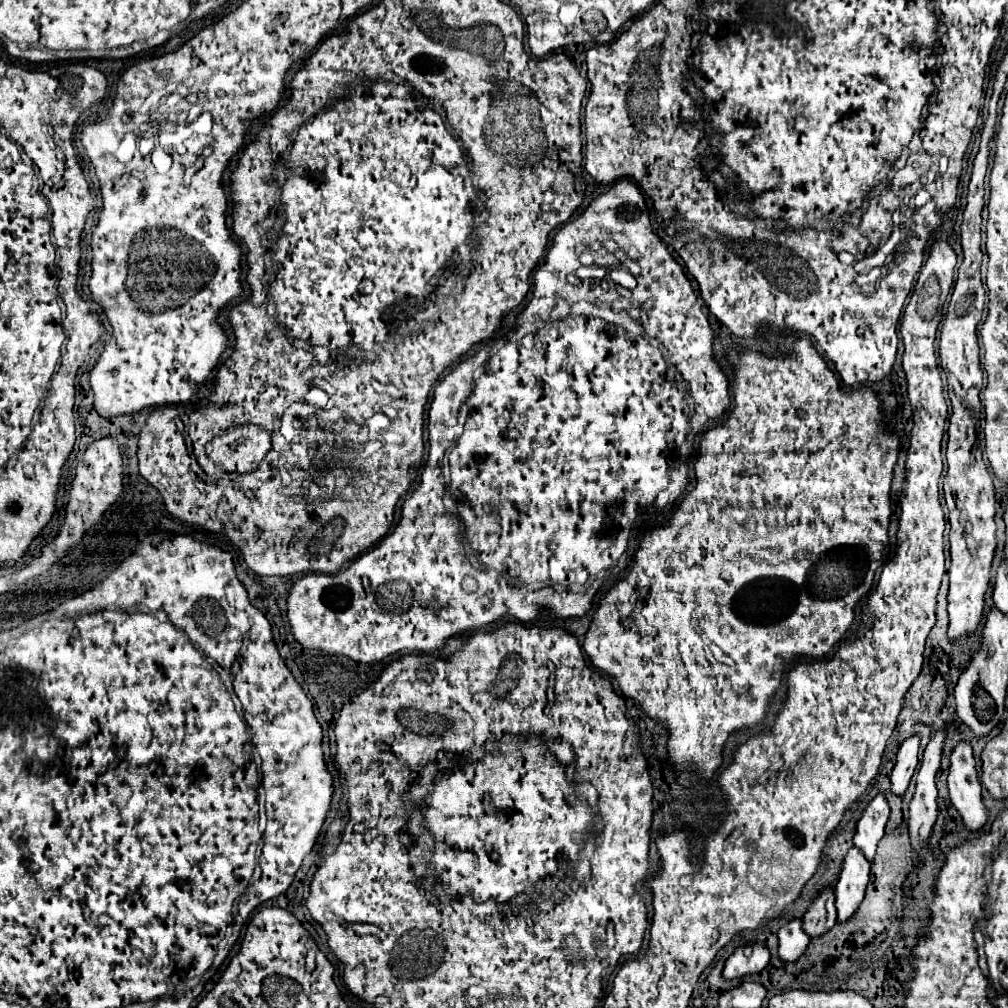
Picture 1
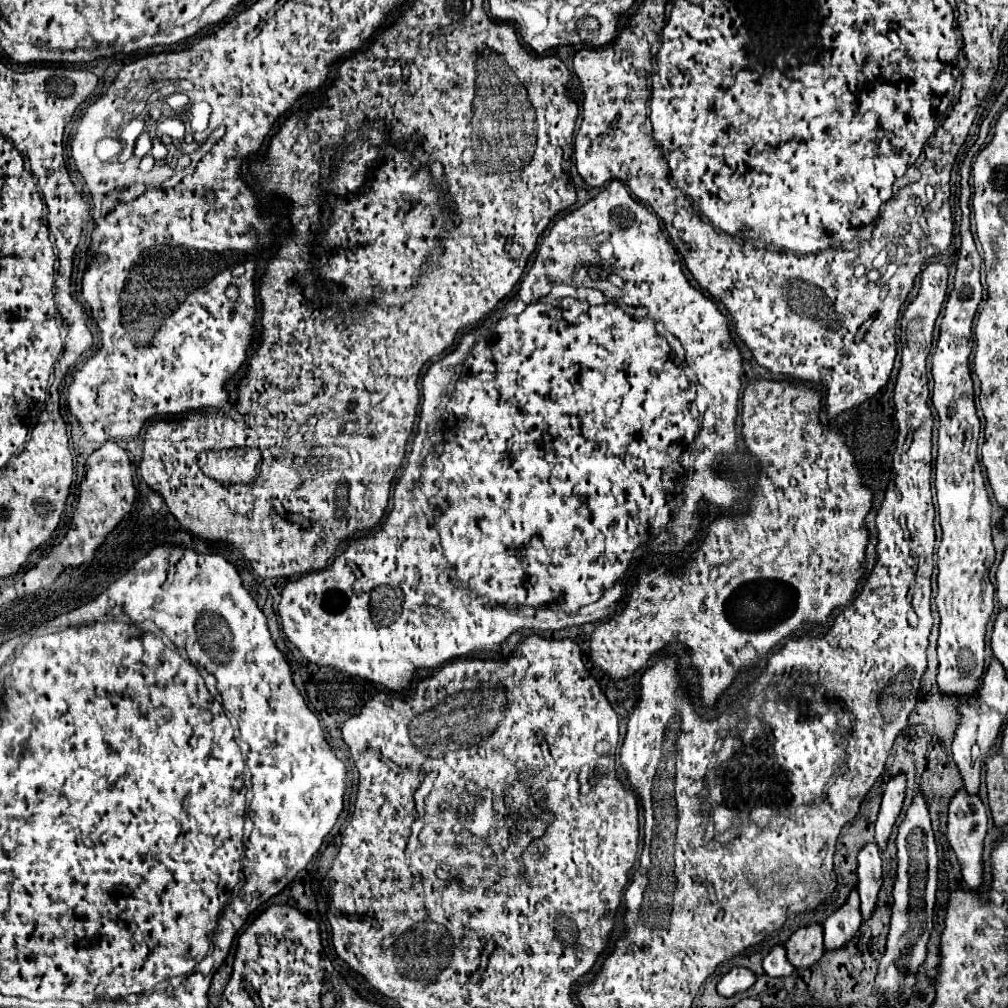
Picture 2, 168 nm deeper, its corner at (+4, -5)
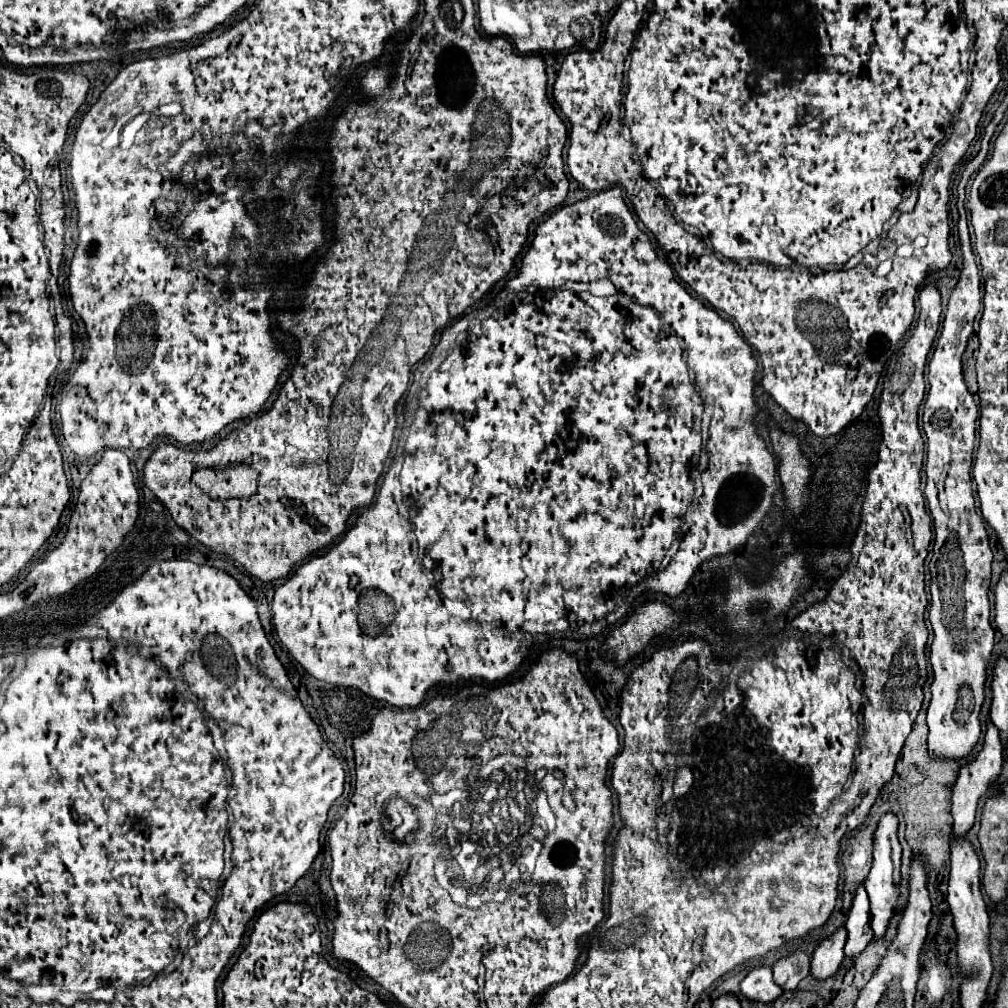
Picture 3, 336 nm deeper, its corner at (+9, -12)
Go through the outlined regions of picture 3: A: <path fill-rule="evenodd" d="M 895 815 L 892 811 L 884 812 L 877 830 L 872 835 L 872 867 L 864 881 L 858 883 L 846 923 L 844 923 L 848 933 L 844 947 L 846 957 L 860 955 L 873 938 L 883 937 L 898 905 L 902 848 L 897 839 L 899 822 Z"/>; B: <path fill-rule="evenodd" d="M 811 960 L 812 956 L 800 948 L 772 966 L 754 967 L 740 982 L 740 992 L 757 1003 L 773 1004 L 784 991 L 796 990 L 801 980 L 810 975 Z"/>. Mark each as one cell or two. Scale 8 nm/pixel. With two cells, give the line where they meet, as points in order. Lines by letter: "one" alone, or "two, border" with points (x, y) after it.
A: two, border (863, 882), (869, 901), (869, 926), (874, 937)
B: two, border (772, 966), (773, 980), (784, 990)

